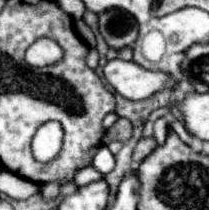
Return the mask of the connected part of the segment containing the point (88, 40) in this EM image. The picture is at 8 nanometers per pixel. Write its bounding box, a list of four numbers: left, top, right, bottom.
[74,19,96,46]

